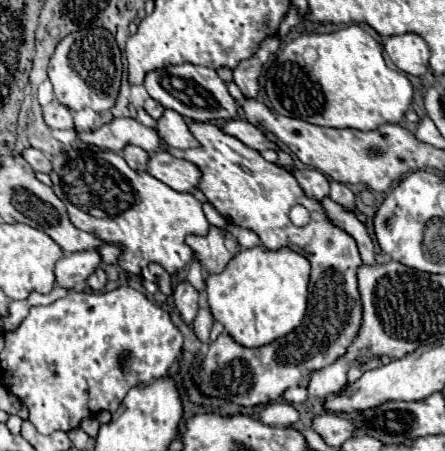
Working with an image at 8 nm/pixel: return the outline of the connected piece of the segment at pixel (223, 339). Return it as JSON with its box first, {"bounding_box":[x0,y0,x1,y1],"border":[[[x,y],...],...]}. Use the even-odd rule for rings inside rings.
{"bounding_box":[169,120,361,406],"border":[[[189,120],[187,124],[201,146],[193,150],[169,148],[169,154],[191,160],[203,170],[201,192],[215,206],[215,210],[227,218],[227,222],[253,230],[267,250],[289,248],[303,254],[311,264],[309,306],[301,328],[281,340],[275,340],[273,344],[267,344],[265,348],[245,348],[223,332],[207,346],[201,370],[199,364],[191,368],[193,384],[203,394],[207,388],[213,398],[239,406],[269,404],[279,400],[291,386],[307,386],[311,372],[337,360],[337,356],[341,356],[341,352],[345,352],[345,348],[353,342],[353,336],[357,336],[357,328],[361,326],[361,298],[355,274],[361,264],[357,244],[347,232],[341,232],[341,228],[325,220],[321,202],[309,200],[291,172],[267,162],[257,150],[221,132],[221,128],[211,122]],[[295,204],[309,210],[311,220],[307,226],[295,226],[289,220],[289,210]]]}

